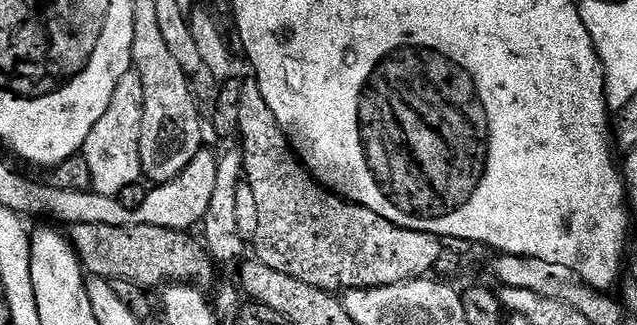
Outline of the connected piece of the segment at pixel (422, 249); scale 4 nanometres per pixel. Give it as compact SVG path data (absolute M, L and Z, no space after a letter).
M253 77L243 79L238 120L240 127L237 135L239 139L243 138L243 173L257 201L257 233L253 246L254 258L258 262L269 265L269 269L289 273L289 277L297 277L297 281L305 281L308 285L332 293L408 283L410 279L422 279L434 272L437 257L441 257L445 246L444 240L438 235L393 225L393 221L377 217L373 209L365 209L359 203L351 203L348 199L341 198L334 191L327 190L318 179L314 179L277 125L273 109L265 105L261 85Z

